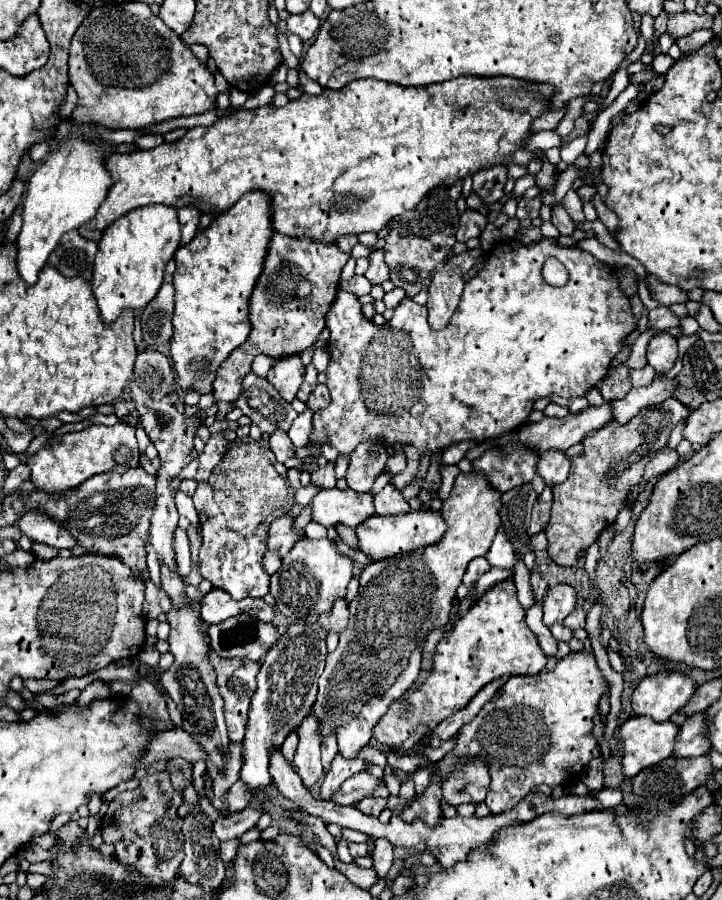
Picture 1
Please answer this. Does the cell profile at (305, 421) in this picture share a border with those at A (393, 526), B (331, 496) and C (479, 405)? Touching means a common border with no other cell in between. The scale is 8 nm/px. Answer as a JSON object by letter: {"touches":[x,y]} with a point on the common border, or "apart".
{"A":"apart","B":"apart","C":{"touches":[311,428]}}

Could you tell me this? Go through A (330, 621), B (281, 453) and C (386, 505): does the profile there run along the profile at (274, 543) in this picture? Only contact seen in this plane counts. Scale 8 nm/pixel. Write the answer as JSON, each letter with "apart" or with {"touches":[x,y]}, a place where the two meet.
{"A":"apart","B":"apart","C":"apart"}

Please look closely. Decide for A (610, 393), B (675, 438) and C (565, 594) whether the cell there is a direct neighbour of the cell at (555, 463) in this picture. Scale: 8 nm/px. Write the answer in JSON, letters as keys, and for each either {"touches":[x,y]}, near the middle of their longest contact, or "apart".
{"A":"apart","B":"apart","C":"apart"}

